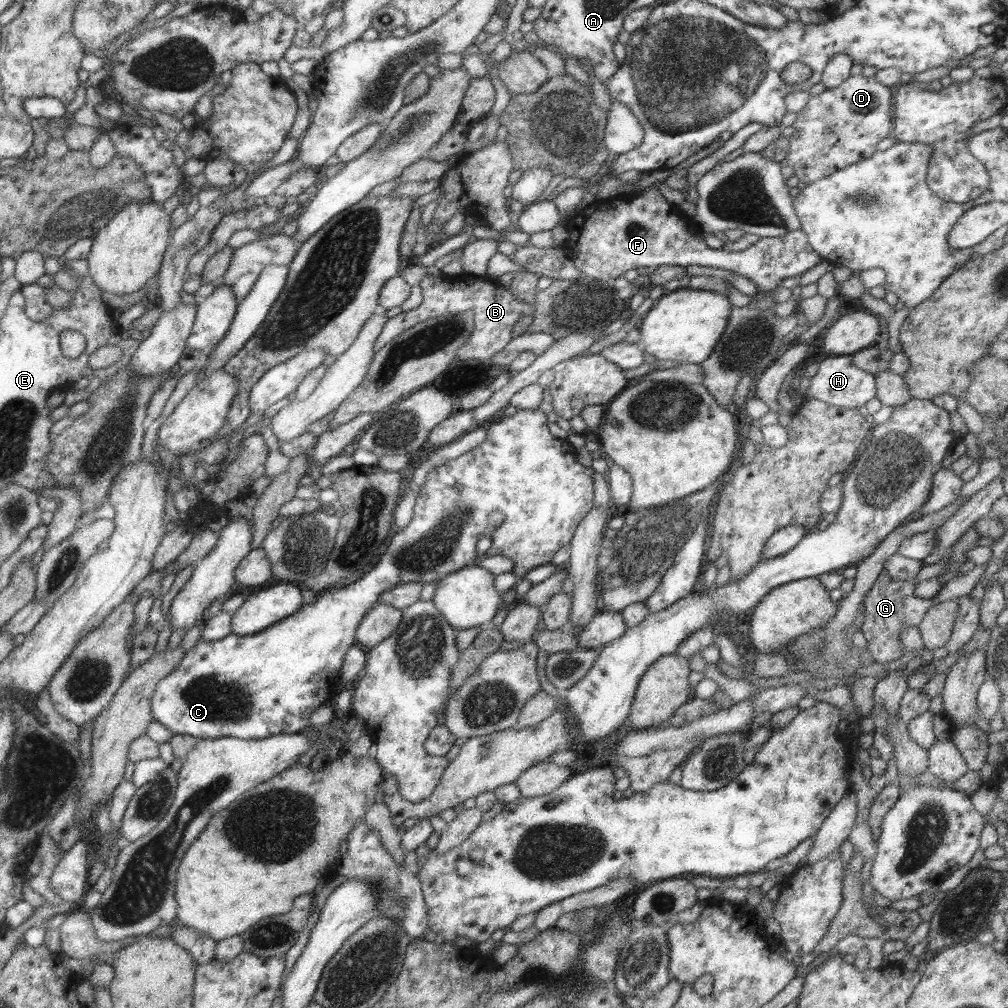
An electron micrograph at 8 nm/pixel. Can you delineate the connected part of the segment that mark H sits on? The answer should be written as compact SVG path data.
M831 355L821 360L816 373L811 376L810 383L805 389L805 398L813 398L825 404L841 408L858 409L860 406L876 397L874 374L869 374L853 365L851 355Z

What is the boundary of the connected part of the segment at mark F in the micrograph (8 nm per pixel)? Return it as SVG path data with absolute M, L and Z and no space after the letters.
M651 186L635 196L623 193L619 198L595 200L566 222L568 237L563 244L575 268L583 276L611 283L624 272L646 266L650 269L662 264L675 266L709 266L732 271L749 279L759 292L777 289L785 278L800 275L823 259L811 250L807 236L801 229L783 236L760 237L749 247L736 252L723 248L709 248L703 241L699 225L666 202Z

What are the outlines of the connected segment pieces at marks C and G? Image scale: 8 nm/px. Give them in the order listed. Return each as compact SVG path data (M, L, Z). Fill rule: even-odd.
M516 409L515 413L511 416L503 416L499 422L491 424L486 429L486 435L481 442L471 448L469 452L461 454L454 459L446 460L443 464L431 469L426 478L424 485L419 488L416 494L416 501L413 507L412 517L405 528L399 528L393 530L389 544L387 544L387 550L383 554L383 558L377 562L375 568L371 568L369 572L365 572L363 578L355 580L349 584L339 585L336 588L331 588L328 591L325 590L315 595L315 601L309 604L301 605L298 612L290 614L287 619L280 621L279 623L269 626L266 630L259 632L258 634L248 636L238 636L230 634L225 636L222 640L215 640L208 642L207 640L197 640L195 646L191 646L189 650L184 653L183 659L179 662L175 668L173 668L169 674L167 674L162 680L157 682L155 686L152 702L151 702L151 714L152 720L159 722L161 726L165 726L167 730L171 730L174 734L188 734L198 739L211 739L219 736L230 736L238 739L262 739L267 736L273 736L278 734L298 734L299 730L304 726L310 726L309 716L318 706L324 704L326 700L333 700L334 695L339 692L340 676L339 670L342 668L342 661L344 655L353 647L357 646L354 640L354 633L359 625L359 620L363 617L363 613L368 612L369 608L373 604L379 602L379 594L381 592L393 587L393 585L403 581L413 582L427 582L432 583L441 579L441 577L447 575L451 571L463 568L469 565L477 564L477 561L481 557L493 556L496 554L503 555L510 558L513 562L513 572L517 581L523 579L523 575L529 572L536 566L547 564L551 560L554 552L557 552L558 548L561 548L564 544L567 544L579 524L581 518L591 510L594 502L593 497L593 469L590 466L581 464L578 460L576 450L567 443L565 439L559 439L553 437L547 429L547 422L545 413L535 410ZM493 510L499 510L503 512L503 524L497 526L495 530L489 530L487 528L487 514L493 512ZM481 536L489 536L491 539L490 547L483 553L477 553L475 551L475 542L481 538Z
M881 568L879 576L875 578L875 582L863 598L864 613L860 632L875 663L888 665L891 661L897 661L903 654L898 646L899 631L904 626L918 626L930 608L932 598L917 598L913 590L915 590L915 581L891 580Z

